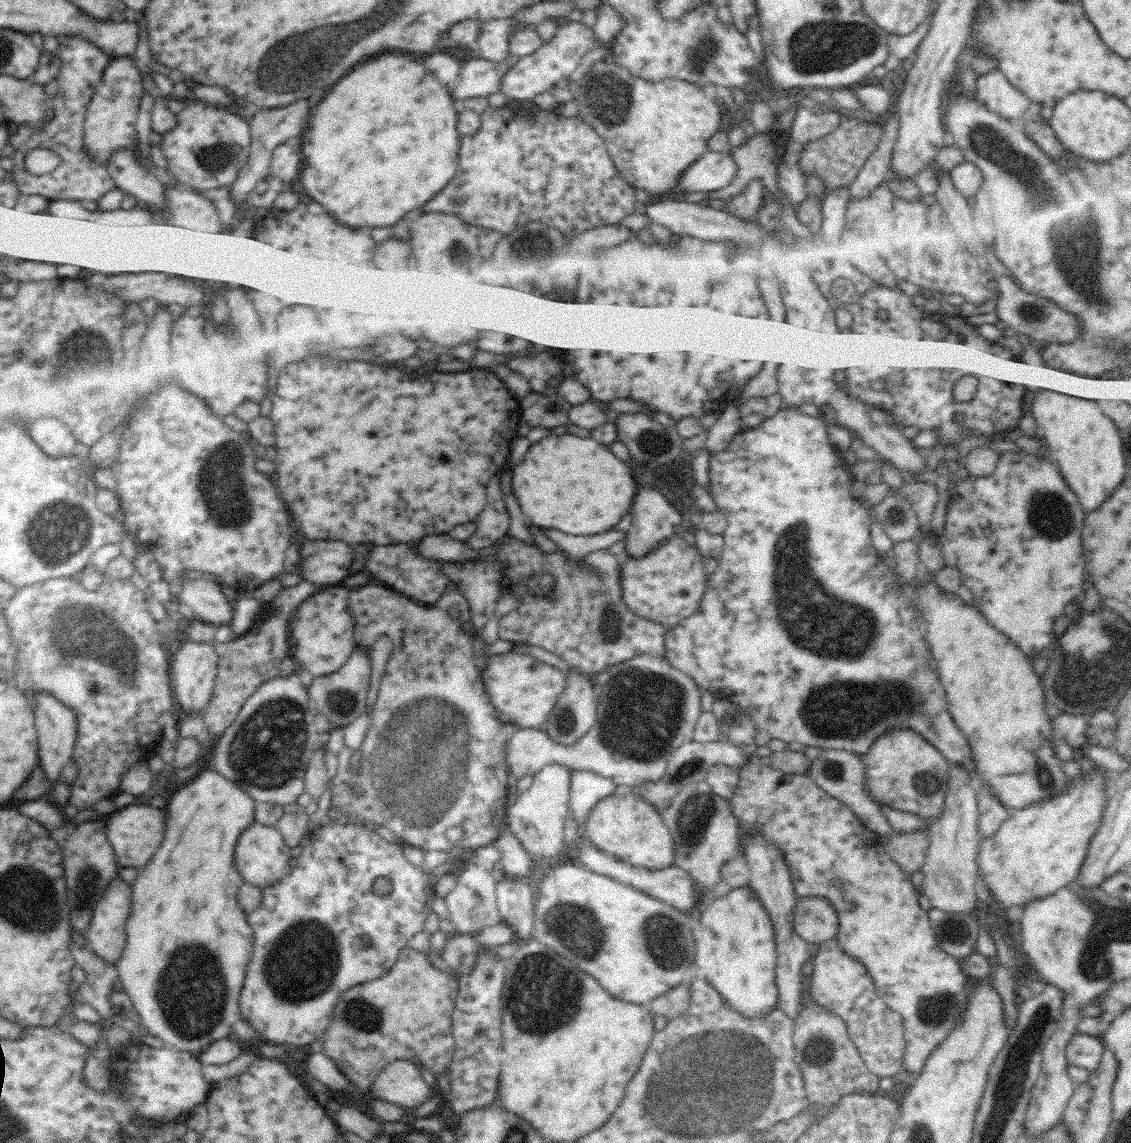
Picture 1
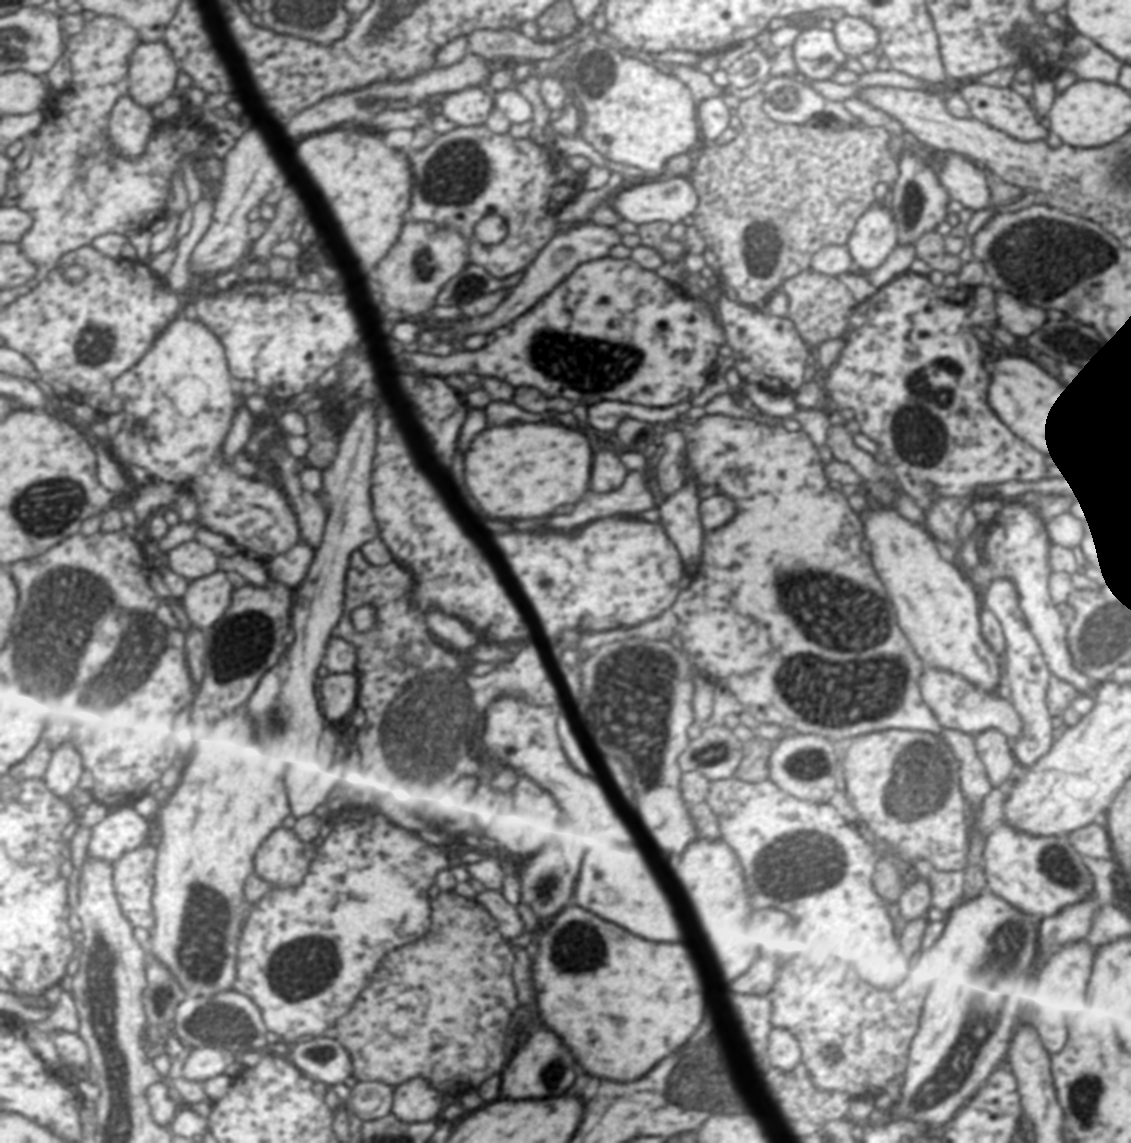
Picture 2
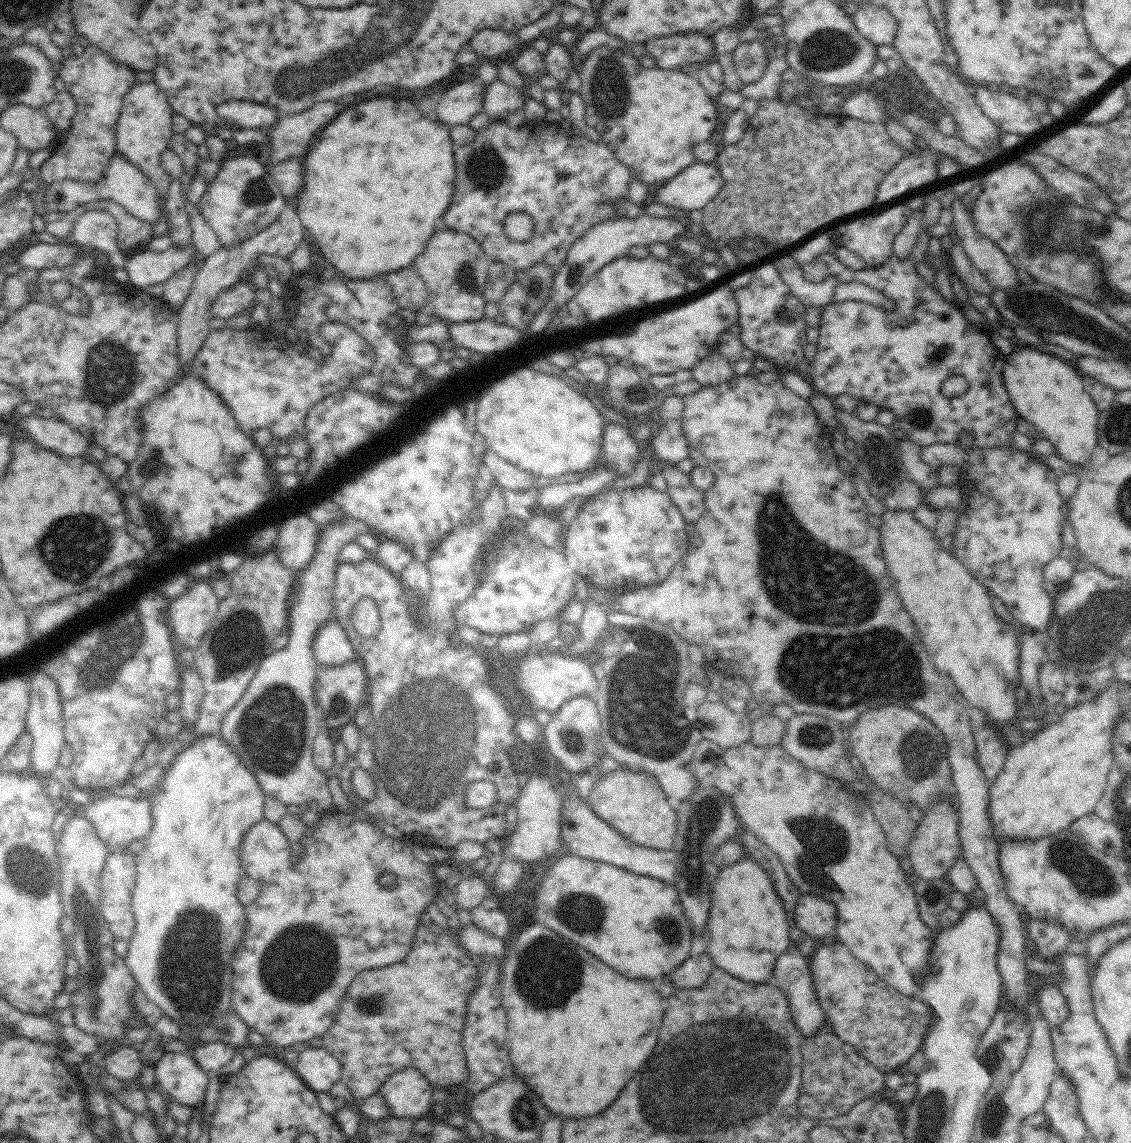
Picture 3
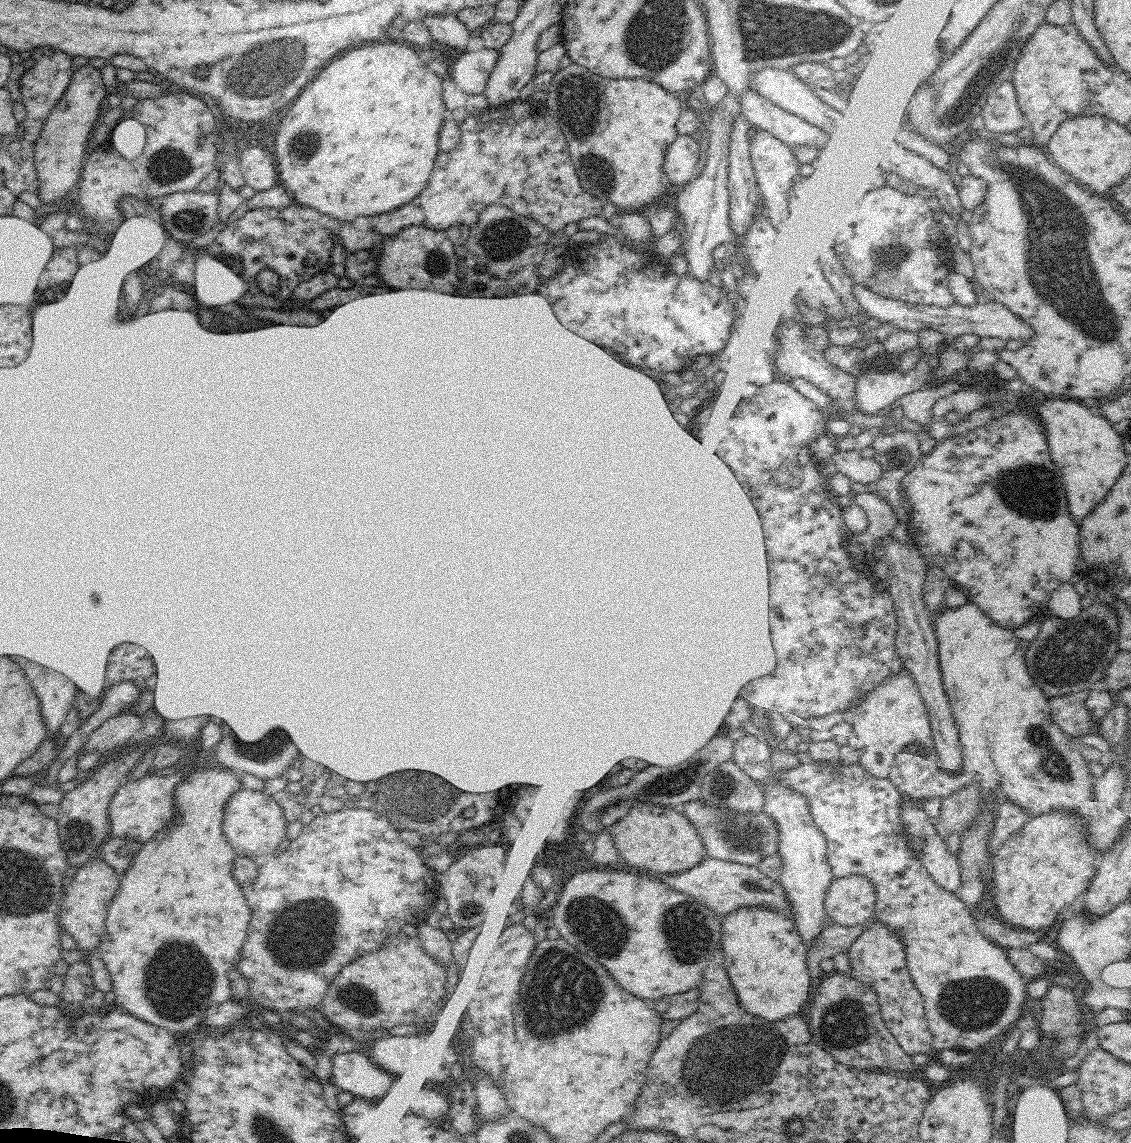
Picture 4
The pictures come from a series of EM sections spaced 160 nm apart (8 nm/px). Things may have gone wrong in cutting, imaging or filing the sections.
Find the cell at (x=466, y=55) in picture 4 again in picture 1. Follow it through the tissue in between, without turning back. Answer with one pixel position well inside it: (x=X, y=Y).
(x=479, y=78)

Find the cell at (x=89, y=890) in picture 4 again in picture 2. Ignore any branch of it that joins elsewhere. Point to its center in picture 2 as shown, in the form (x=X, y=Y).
(x=134, y=874)

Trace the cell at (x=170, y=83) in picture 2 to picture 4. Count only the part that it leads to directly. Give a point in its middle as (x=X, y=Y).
(x=57, y=154)

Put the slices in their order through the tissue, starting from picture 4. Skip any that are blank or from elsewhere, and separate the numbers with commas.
4, 1, 3, 2

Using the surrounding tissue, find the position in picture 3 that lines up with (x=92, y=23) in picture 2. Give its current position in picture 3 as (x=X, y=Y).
(x=89, y=56)

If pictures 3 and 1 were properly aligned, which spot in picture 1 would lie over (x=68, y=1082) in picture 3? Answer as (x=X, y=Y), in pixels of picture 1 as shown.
(x=67, y=1091)

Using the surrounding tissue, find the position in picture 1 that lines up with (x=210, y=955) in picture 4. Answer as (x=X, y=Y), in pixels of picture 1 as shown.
(x=221, y=978)

